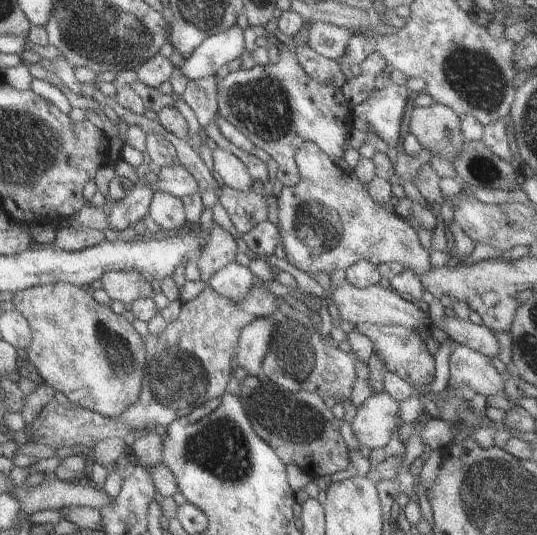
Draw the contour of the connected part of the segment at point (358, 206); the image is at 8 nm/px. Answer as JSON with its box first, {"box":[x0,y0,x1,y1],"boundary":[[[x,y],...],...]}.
{"box":[277,141,430,275],"boundary":[[[305,141],[295,155],[299,180],[292,187],[283,187],[277,194],[277,217],[285,222],[285,216],[291,214],[291,206],[303,206],[305,202],[317,202],[335,210],[341,218],[341,238],[339,242],[323,254],[303,256],[301,260],[288,260],[309,275],[316,272],[331,274],[333,270],[346,269],[358,260],[365,259],[374,263],[386,261],[402,262],[407,269],[419,274],[429,270],[430,250],[424,249],[417,237],[417,231],[399,216],[378,205],[358,180],[342,170],[321,148],[311,141]]]}

